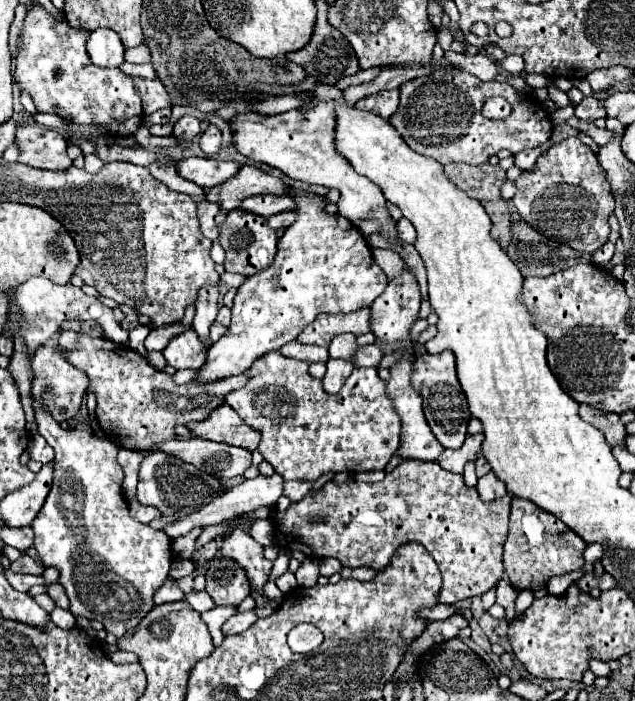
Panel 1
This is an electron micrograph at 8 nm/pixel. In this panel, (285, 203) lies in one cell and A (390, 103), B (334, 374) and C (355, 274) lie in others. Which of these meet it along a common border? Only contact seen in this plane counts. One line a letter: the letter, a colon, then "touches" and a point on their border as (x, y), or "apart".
A: apart
B: apart
C: touches (295, 202)

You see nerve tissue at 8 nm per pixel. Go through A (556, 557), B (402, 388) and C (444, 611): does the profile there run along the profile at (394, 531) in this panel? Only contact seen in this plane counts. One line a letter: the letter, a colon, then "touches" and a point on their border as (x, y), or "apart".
A: touches (507, 535)
B: touches (421, 460)
C: touches (446, 603)

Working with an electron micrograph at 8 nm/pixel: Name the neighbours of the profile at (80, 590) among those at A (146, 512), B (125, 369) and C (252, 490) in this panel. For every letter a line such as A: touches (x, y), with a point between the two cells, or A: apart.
A: touches (133, 517)
B: touches (112, 441)
C: touches (167, 535)

